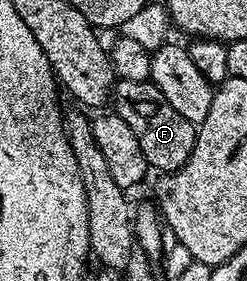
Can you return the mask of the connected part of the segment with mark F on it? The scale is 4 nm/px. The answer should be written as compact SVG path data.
M121 79L114 88L115 103L115 114L120 115L122 121L126 121L126 125L130 125L130 129L134 129L134 137L138 137L138 145L142 145L142 153L146 157L149 168L156 170L157 167L160 173L171 173L180 170L182 165L186 165L190 153L194 153L198 127L197 124L186 121L186 117L182 117L182 113L174 110L174 105L170 105L170 101L166 101L166 97L162 97L162 89L158 89L150 81L143 83L142 81Z

